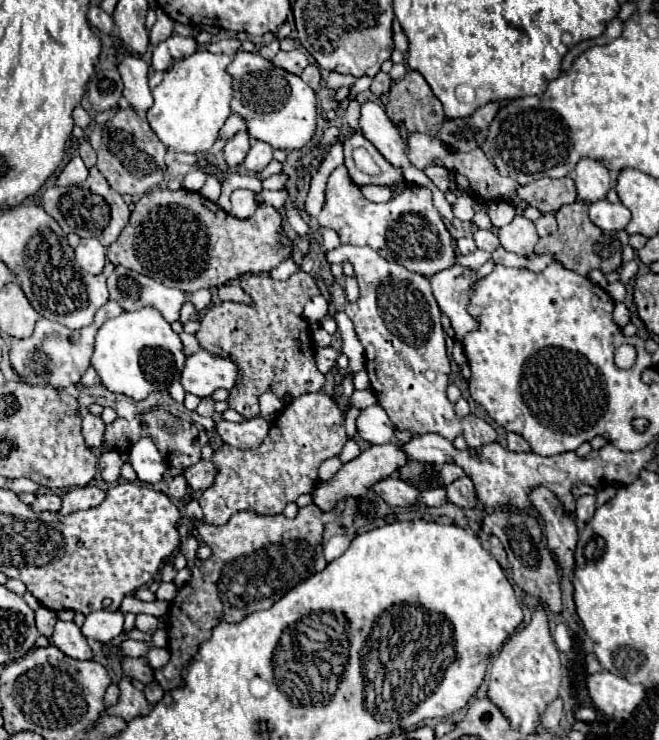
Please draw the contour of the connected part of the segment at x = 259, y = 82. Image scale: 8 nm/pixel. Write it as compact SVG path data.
M238 50L226 72L232 76L234 94L230 108L246 120L246 132L254 140L262 140L272 148L300 150L316 132L316 96L300 76L290 74L256 52Z

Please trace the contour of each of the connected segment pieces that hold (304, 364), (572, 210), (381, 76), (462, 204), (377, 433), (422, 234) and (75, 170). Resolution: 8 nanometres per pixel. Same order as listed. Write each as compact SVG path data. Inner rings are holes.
M302 270L285 281L272 280L268 274L260 273L242 278L240 287L252 302L220 302L206 308L200 318L200 330L196 332L200 348L216 348L238 366L240 378L228 398L230 408L240 412L244 418L256 418L260 416L258 396L264 392L274 392L280 400L286 392L290 398L320 392L326 378L316 364L312 364L312 330L302 316L304 304L314 294L320 294L316 280Z
M576 200L574 204L562 206L556 212L556 220L558 220L558 232L548 238L540 238L536 244L536 254L552 252L562 266L566 266L582 276L586 276L590 270L612 272L616 266L620 266L622 248L626 244L626 240L622 236L626 236L626 234L604 232L598 226L594 226L588 218L588 206L582 200Z
M378 72L374 78L372 78L372 94L376 94L376 96L382 96L384 92L388 92L390 90L390 84L392 84L392 80L390 80L390 76L388 74L384 74L384 72Z
M466 194L458 196L456 202L452 204L454 218L458 218L458 220L472 220L472 216L474 216L474 208L472 208L472 204L474 204L474 200L472 200L470 196L466 196Z
M374 404L370 408L364 408L356 420L356 428L358 434L370 442L370 444L386 444L386 442L394 442L394 428L392 422L386 414L386 410L382 410L382 406Z
M340 164L328 178L326 206L318 216L318 224L336 230L342 244L370 246L384 260L402 264L410 272L422 274L426 278L456 264L470 270L478 270L486 260L490 260L488 252L474 252L472 256L458 254L454 238L450 236L450 230L444 224L444 218L432 206L432 192L428 188L406 186L404 194L400 194L398 198L384 204L374 204L368 202L362 196L360 188L352 184L344 164Z
M76 156L76 158L72 158L72 160L64 166L64 170L60 172L60 176L56 178L56 186L80 184L80 182L84 182L86 178L88 178L88 168L84 166L82 158Z

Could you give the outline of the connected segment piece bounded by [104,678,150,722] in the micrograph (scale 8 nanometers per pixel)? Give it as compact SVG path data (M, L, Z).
M124 678L118 686L120 686L120 698L114 706L104 710L104 716L120 716L126 722L130 722L132 718L146 716L150 712L148 700L144 698L144 694L138 688L134 688L130 684L128 678Z

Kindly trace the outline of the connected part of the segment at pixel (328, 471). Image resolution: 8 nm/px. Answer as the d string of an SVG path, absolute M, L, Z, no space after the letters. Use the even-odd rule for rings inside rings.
M338 456L328 458L328 460L322 462L322 466L320 466L320 480L322 480L322 482L330 480L330 478L340 470L340 468L342 468L342 462L340 462Z

